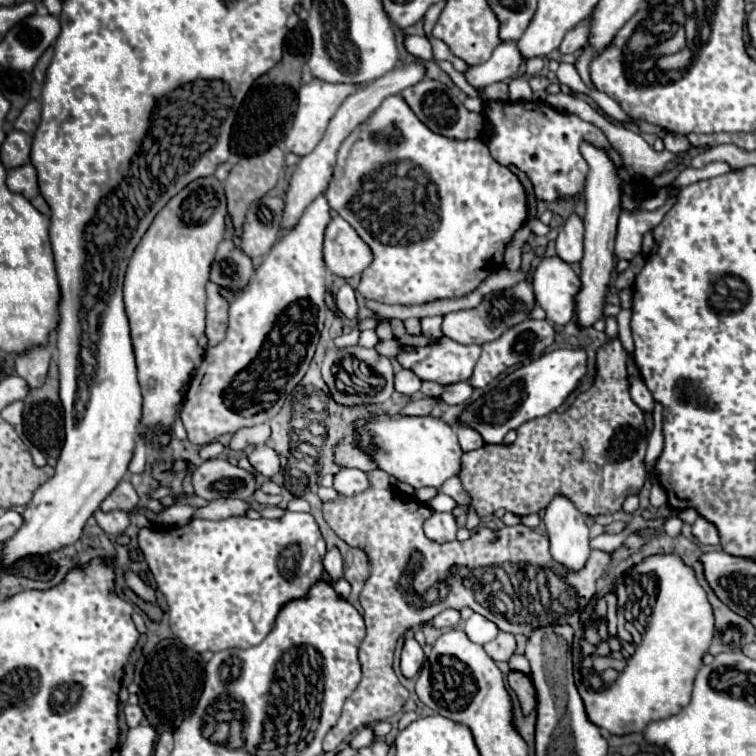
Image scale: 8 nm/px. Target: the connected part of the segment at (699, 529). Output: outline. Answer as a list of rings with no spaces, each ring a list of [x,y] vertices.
[[[704,517],[696,519],[696,523],[692,525],[692,533],[702,545],[718,545],[720,543],[720,535],[716,531],[716,525],[708,523],[708,519],[704,519]]]

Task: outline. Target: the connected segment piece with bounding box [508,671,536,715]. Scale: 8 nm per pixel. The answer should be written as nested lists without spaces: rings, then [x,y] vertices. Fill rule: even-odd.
[[[512,671],[512,673],[508,675],[508,683],[510,683],[510,687],[516,691],[524,715],[528,715],[528,713],[534,709],[534,697],[536,697],[536,691],[534,691],[534,685],[532,685],[530,677],[524,675],[524,673]]]

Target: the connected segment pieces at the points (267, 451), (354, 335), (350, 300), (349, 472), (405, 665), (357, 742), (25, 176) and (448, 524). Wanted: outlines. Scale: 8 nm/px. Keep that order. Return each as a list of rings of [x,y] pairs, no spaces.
[[[262,445],[254,447],[248,453],[248,459],[250,459],[250,465],[256,471],[260,471],[264,477],[272,477],[280,469],[280,459],[278,459],[276,451],[270,449],[270,447],[262,447]]]
[[[352,330],[350,333],[343,334],[337,337],[334,340],[334,345],[336,347],[348,347],[356,345],[359,340],[359,334],[360,334],[359,330]]]
[[[342,285],[336,293],[336,307],[348,317],[348,319],[356,319],[358,317],[358,303],[354,297],[354,289],[350,285]]]
[[[340,467],[340,471],[334,475],[334,485],[332,485],[338,493],[342,495],[358,495],[368,487],[368,477],[364,471],[356,471],[350,467]]]
[[[414,637],[406,639],[404,647],[402,647],[402,661],[400,661],[402,675],[404,677],[416,677],[420,667],[422,667],[422,663],[424,663],[424,651],[422,651],[422,647],[416,643]]]
[[[362,727],[360,731],[356,731],[356,733],[350,737],[350,747],[356,747],[356,749],[368,747],[368,745],[372,743],[372,739],[374,739],[372,729],[370,729],[370,727]]]
[[[26,163],[24,167],[10,169],[6,185],[14,193],[24,195],[26,199],[34,199],[38,195],[38,181],[36,181],[36,169],[32,167],[32,163]]]
[[[434,513],[424,523],[424,533],[436,543],[448,543],[456,539],[456,519],[452,513]]]

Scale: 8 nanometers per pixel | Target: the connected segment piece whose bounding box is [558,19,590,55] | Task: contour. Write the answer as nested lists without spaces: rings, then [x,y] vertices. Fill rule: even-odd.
[[[584,19],[572,31],[568,31],[568,35],[562,39],[558,51],[566,55],[566,53],[574,53],[574,51],[582,49],[586,39],[588,39],[588,31],[590,31],[590,19]]]

